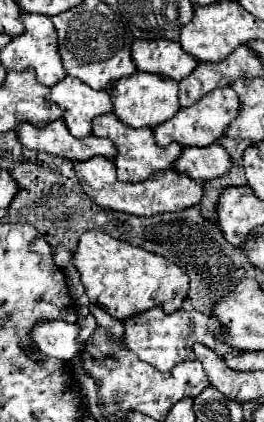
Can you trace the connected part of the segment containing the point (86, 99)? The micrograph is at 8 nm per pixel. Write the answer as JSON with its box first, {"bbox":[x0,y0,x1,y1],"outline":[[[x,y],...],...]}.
{"bbox":[47,77,111,137],"outline":[[[65,77],[53,85],[47,99],[63,107],[63,119],[73,137],[91,135],[91,121],[111,113],[111,95],[107,91],[95,91],[73,77]]]}

